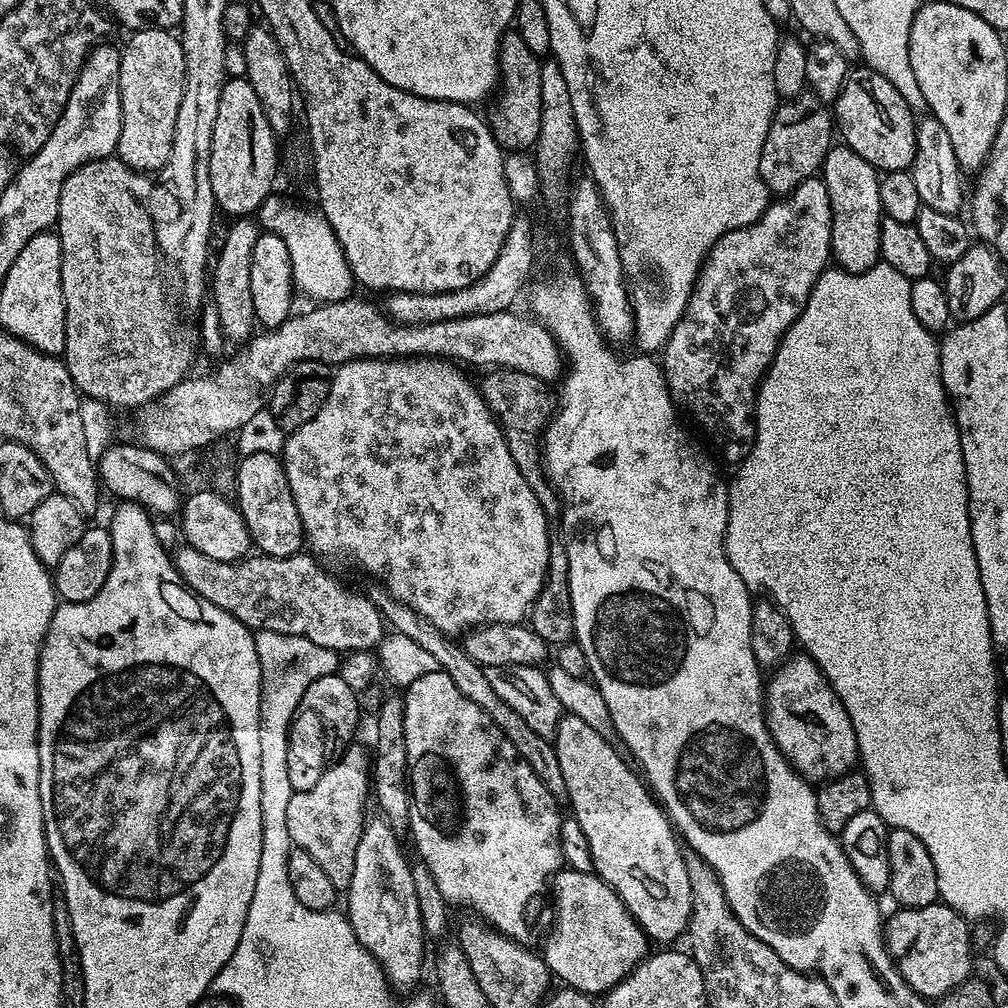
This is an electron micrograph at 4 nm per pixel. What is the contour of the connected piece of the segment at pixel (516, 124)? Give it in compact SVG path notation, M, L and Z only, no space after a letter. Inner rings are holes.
M509 30L504 33L500 39L500 84L502 85L498 92L500 101L496 104L496 113L490 116L490 127L501 148L505 150L531 149L538 138L542 126L541 63L541 57L536 56L534 50L530 50L530 46L526 46L526 42L522 42L522 38L516 31Z

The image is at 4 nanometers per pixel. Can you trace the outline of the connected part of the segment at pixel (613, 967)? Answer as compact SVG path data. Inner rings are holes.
M565 867L550 881L550 889L556 895L556 921L544 940L542 955L546 966L561 985L589 994L608 992L618 982L622 982L639 966L640 961L650 952L648 935L640 929L640 924L626 910L618 894L595 872L579 872Z

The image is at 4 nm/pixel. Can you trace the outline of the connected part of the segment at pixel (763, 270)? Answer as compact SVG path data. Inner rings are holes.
M813 178L802 182L791 194L769 203L768 209L757 218L754 224L745 228L735 228L728 232L708 252L708 257L704 259L704 265L696 275L696 285L688 299L686 310L674 326L674 330L668 336L662 349L662 367L664 377L668 383L668 392L675 400L677 409L688 411L688 416L716 443L716 448L732 463L732 466L739 465L741 460L750 454L752 444L756 440L756 389L760 387L768 372L768 367L772 365L772 359L776 356L776 351L780 345L780 340L790 330L790 326L802 314L818 278L824 273L825 268L829 267L832 255L832 211L830 210L830 194L826 194L826 186L823 179Z

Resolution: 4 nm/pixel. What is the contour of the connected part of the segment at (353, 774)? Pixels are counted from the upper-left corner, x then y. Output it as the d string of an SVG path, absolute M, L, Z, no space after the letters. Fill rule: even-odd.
M352 742L347 745L339 753L340 760L333 759L331 763L325 767L322 778L318 778L318 782L311 790L302 790L301 792L293 792L290 798L290 806L286 806L286 836L290 838L295 847L306 850L306 854L310 854L310 858L314 858L314 862L318 862L318 866L322 866L322 871L330 877L330 882L334 882L337 890L346 890L350 886L350 878L354 878L354 854L358 854L358 842L362 838L362 830L364 829L364 821L366 819L366 811L368 800L370 804L370 781L372 780L372 757L369 749L364 749L362 745Z

